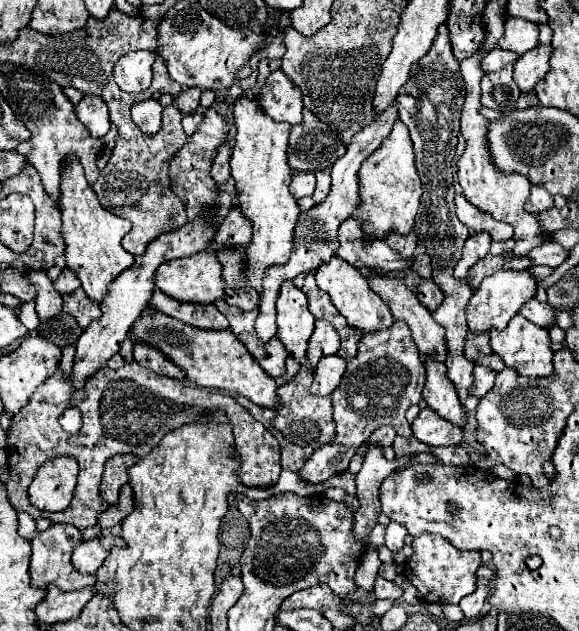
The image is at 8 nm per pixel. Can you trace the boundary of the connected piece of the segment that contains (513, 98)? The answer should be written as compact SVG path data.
M506 65L500 73L488 73L482 79L482 105L496 109L504 115L516 109L520 87L514 81L514 65Z

